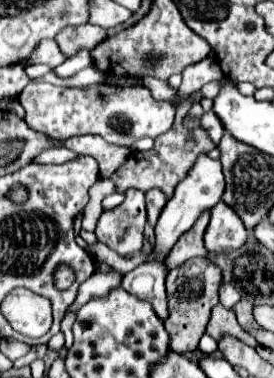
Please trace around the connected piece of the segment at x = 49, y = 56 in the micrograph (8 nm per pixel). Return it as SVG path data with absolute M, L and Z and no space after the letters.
M48 39L48 41L40 41L40 45L36 45L34 53L28 55L28 59L24 59L24 63L20 63L20 65L28 67L28 65L36 65L36 63L46 63L54 69L54 67L62 64L65 59L60 49L58 49L56 41Z

